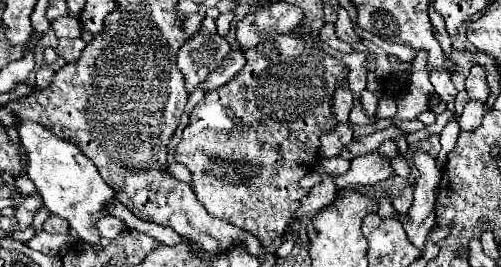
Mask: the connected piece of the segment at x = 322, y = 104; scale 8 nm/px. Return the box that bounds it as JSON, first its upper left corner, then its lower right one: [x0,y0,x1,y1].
[173,35,349,247]

